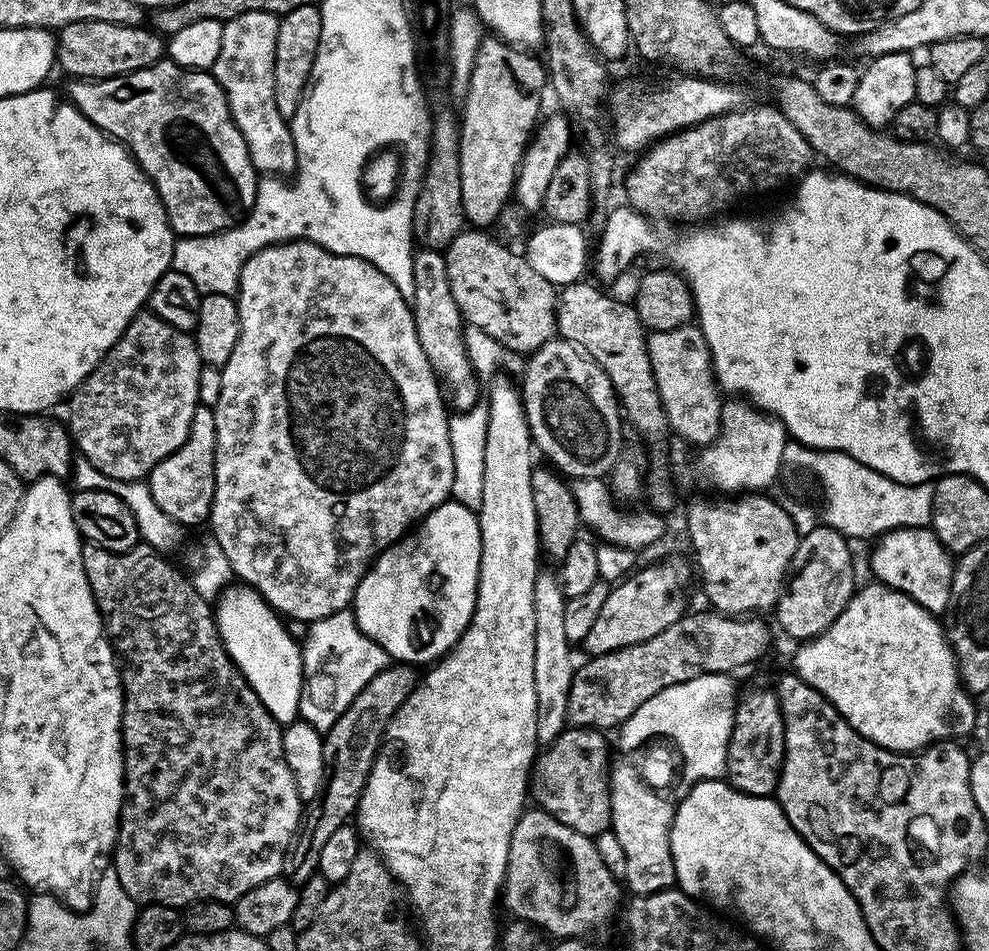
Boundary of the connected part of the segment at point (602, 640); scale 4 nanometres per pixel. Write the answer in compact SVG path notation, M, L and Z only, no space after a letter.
M680 556L648 564L645 568L637 567L627 578L609 587L606 602L602 602L602 610L598 610L598 618L594 626L590 626L590 634L586 634L582 648L588 651L589 657L601 656L638 642L646 642L654 638L654 634L662 634L666 626L674 626L674 622L686 614L684 591L691 576L693 579L694 572L689 561L687 564Z

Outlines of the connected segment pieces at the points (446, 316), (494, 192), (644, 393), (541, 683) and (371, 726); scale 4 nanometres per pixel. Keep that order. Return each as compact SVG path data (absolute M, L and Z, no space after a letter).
M426 248L420 251L417 251L415 255L412 257L412 273L414 274L414 294L410 298L410 307L412 310L412 317L414 318L414 322L416 323L416 329L418 330L418 342L422 342L422 350L426 354L426 358L430 362L430 366L434 370L434 374L436 375L436 379L440 381L440 390L446 401L447 407L449 409L455 410L460 414L467 414L472 411L473 408L477 407L479 398L482 396L482 388L480 392L480 384L481 381L478 379L478 373L475 368L473 368L472 363L470 362L470 358L468 357L468 342L466 339L466 321L463 316L461 316L460 311L458 310L458 302L454 302L454 294L450 294L450 282L446 278L446 264L444 262L444 254L443 251L434 249L434 248Z
M495 34L485 35L484 39L480 41L478 46L478 54L474 58L474 70L470 74L470 82L468 83L468 91L463 93L462 100L464 100L464 113L461 111L458 116L460 125L460 177L462 178L462 210L464 211L465 221L473 229L484 230L501 217L505 211L506 205L504 203L510 200L516 187L516 172L520 169L520 160L524 156L525 149L528 148L528 142L532 139L537 127L540 116L540 99L543 98L544 92L546 96L546 68L539 59L535 60L531 51L523 48L516 48L513 44L507 44L506 41L501 40Z
M584 283L563 285L556 305L557 333L575 344L608 375L627 423L628 420L632 423L633 430L645 440L643 443L660 444L670 436L670 429L660 402L658 386L654 382L644 323L631 303L623 304L599 292L594 285Z
M553 571L537 573L534 586L534 686L536 738L542 746L551 744L567 725L567 700L576 669L570 656L572 646L563 629L567 601L559 577Z
M403 662L389 663L383 668L350 702L350 706L323 733L322 746L322 790L307 801L302 812L300 830L296 833L291 849L284 857L283 879L291 880L299 886L305 884L310 877L317 875L318 858L322 855L325 843L330 839L338 826L349 823L356 815L356 808L364 793L366 782L370 778L370 770L376 761L384 731L394 714L406 702L406 698L418 683L418 672L411 664Z

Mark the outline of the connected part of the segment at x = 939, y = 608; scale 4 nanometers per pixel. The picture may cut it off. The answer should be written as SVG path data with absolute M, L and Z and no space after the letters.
M896 528L892 532L886 532L875 541L876 549L872 552L872 572L877 581L885 588L892 588L895 592L901 592L918 602L933 614L947 613L952 603L952 569L954 567L953 557L947 548L943 548L938 538L927 528Z

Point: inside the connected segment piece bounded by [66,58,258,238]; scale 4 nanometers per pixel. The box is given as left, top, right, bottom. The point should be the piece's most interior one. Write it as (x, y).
(176, 122)

